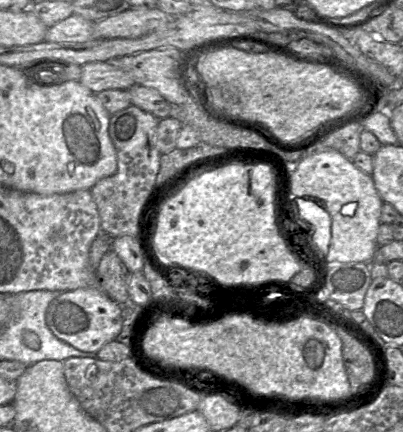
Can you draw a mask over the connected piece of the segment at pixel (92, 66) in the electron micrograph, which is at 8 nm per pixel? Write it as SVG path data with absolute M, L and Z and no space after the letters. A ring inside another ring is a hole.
M113 61L89 62L82 65L79 82L95 94L108 89L128 90L135 84L132 77Z

